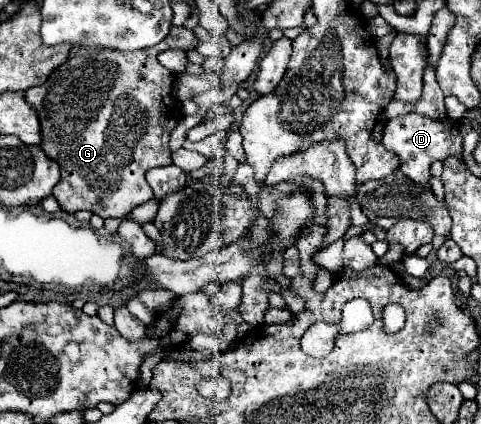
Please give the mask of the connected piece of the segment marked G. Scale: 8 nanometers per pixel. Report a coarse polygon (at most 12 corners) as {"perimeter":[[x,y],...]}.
{"perimeter":[[78,48],[24,92],[62,210],[126,218],[182,120],[158,54]]}

